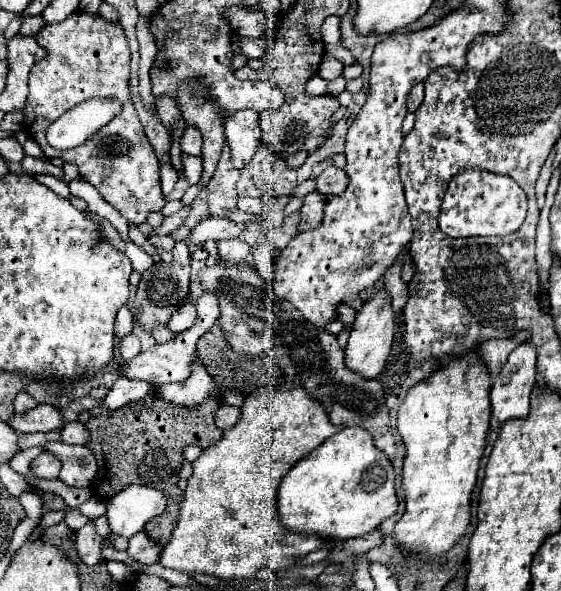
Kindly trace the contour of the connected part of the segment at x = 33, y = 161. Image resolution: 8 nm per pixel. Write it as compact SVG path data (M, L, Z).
M27 156L27 158L21 162L21 166L23 166L23 172L27 172L27 174L31 174L31 176L37 174L37 172L47 172L47 174L53 174L53 176L57 176L57 178L63 176L63 168L53 166L49 160L37 160L37 158Z

